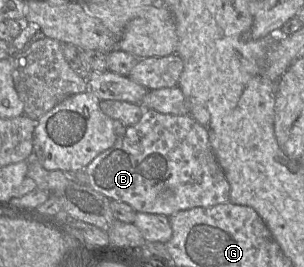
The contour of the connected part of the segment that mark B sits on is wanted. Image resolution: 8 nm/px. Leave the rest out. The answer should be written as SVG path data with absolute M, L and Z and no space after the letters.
M145 110L140 121L128 126L125 135L119 136L111 148L97 155L84 171L92 189L110 200L127 203L136 212L170 217L179 211L230 202L230 185L211 149L208 133L190 115Z

